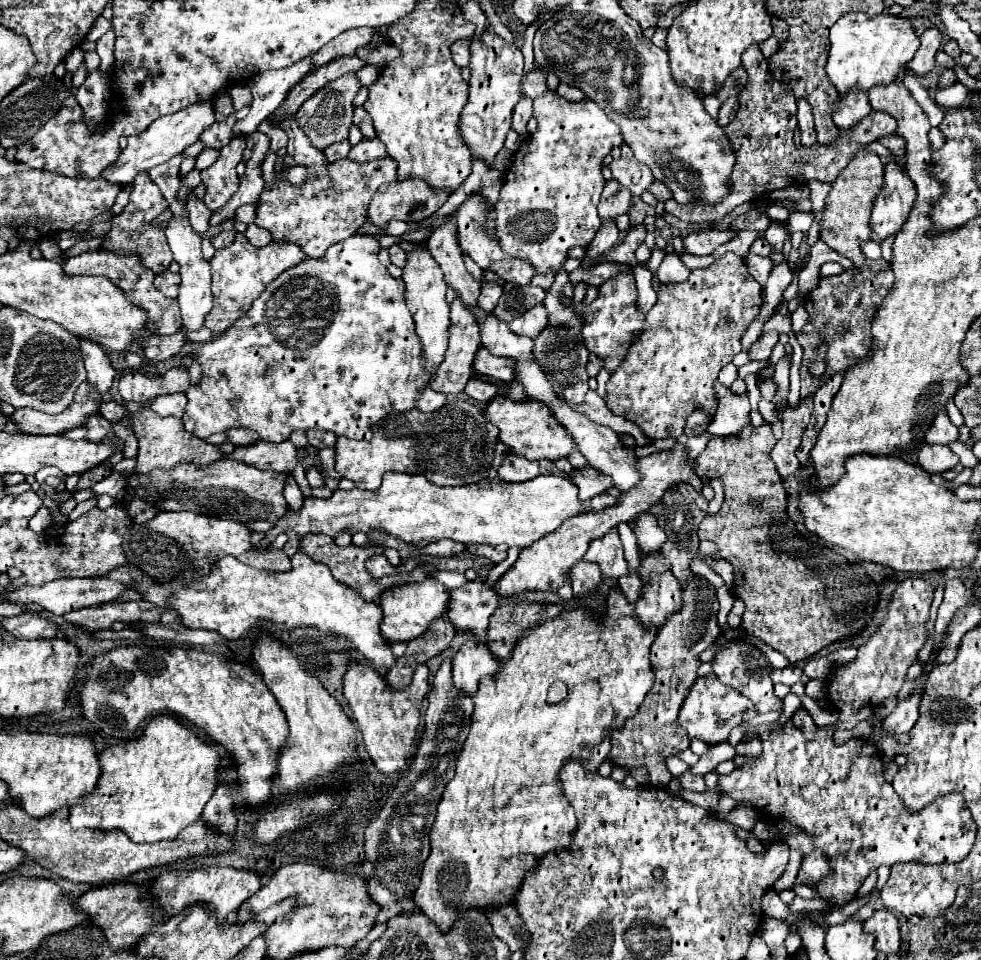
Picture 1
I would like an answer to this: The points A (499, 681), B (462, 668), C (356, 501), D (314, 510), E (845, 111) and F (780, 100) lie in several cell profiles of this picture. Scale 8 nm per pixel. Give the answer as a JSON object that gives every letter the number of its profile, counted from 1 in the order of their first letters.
{"A":1,"B":2,"C":3,"D":3,"E":4,"F":5}

